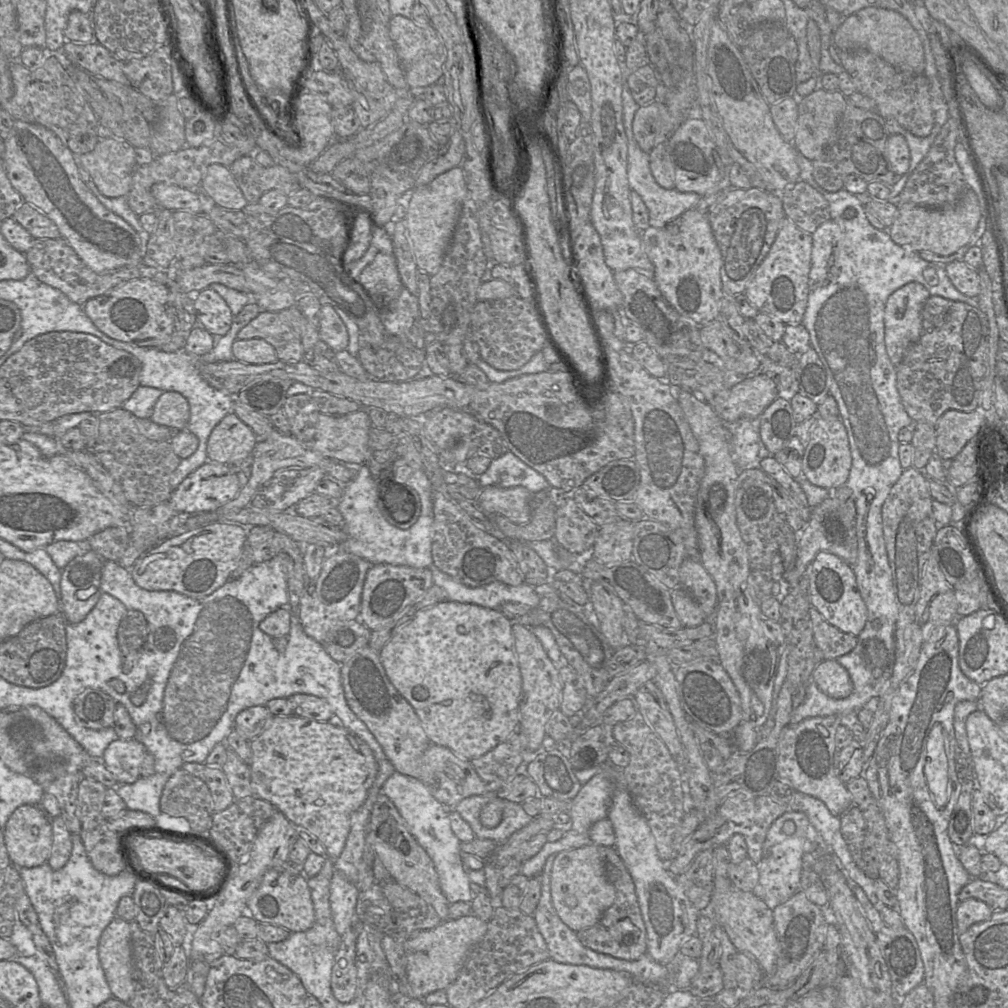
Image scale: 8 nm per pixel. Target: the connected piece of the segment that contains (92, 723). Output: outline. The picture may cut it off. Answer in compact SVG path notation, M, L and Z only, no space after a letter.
M86 688L73 703L77 722L82 726L99 730L113 727L115 700L101 689Z

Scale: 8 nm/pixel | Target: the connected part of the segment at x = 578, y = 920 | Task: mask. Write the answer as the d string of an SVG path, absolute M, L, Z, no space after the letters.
M593 843L565 850L554 857L551 871L551 898L560 919L573 931L595 925L614 903L615 887L608 878L600 847Z

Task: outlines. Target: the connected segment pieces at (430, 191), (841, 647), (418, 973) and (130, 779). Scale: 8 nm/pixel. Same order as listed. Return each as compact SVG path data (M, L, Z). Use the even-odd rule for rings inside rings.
M454 167L430 183L414 188L407 196L405 225L412 244L417 267L429 276L437 273L451 244L467 196L467 187L462 168Z
M810 608L810 618L821 660L836 659L851 652L857 645L858 637L840 631L831 625L815 608Z
M471 913L441 922L433 929L412 934L405 943L411 998L423 1000L434 991L446 990L458 977L471 948L484 937L487 930L488 922Z
M117 738L107 746L101 761L119 784L133 783L141 776L140 765L146 753L146 747L135 738Z

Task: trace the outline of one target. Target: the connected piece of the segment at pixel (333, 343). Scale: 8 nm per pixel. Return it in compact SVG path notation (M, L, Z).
M323 305L320 308L320 326L317 328L321 339L334 351L346 350L349 344L347 328L334 307Z

